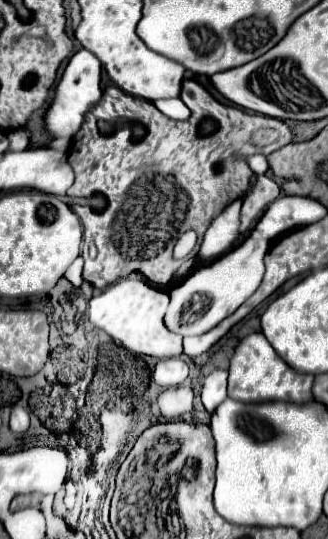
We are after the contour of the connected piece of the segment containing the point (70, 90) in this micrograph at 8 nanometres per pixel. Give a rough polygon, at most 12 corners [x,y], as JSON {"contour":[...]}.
{"contour":[[80,49],[44,115],[50,137],[74,137],[100,101],[102,65]]}

